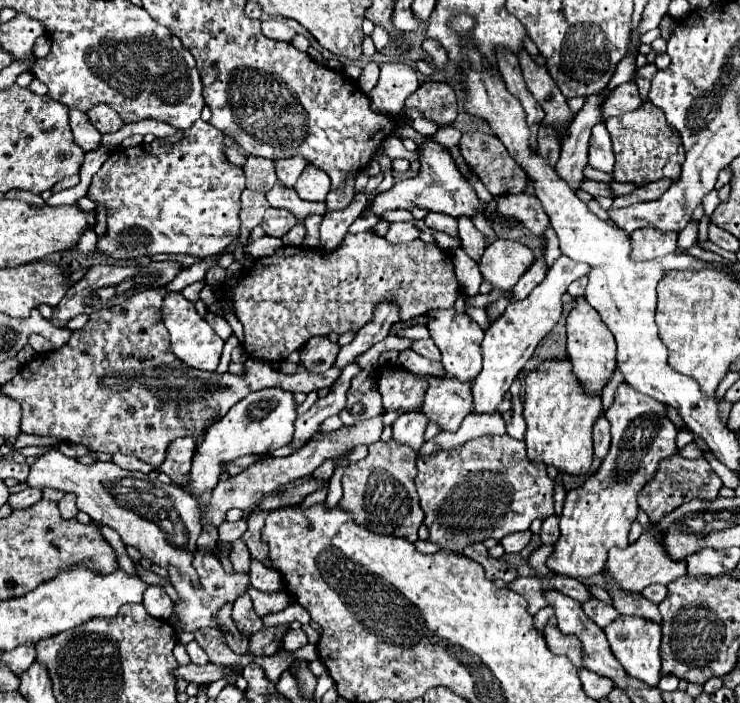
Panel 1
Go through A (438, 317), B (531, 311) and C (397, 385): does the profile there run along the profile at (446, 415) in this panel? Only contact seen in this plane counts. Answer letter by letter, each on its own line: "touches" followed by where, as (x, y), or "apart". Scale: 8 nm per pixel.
A: touches (458, 379)
B: touches (472, 397)
C: touches (425, 390)

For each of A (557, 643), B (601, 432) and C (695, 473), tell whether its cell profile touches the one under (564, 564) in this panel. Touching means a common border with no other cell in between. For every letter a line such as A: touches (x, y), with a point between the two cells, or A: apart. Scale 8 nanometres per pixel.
A: apart
B: touches (610, 435)
C: touches (652, 478)

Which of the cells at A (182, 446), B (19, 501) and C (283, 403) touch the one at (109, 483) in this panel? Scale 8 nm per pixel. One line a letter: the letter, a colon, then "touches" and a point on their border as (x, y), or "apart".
A: touches (178, 486)
B: touches (35, 487)
C: touches (191, 492)

